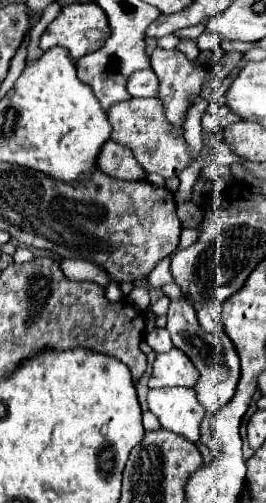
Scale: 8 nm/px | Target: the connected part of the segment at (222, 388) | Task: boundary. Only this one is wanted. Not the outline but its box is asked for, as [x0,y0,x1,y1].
[166,297,240,413]

